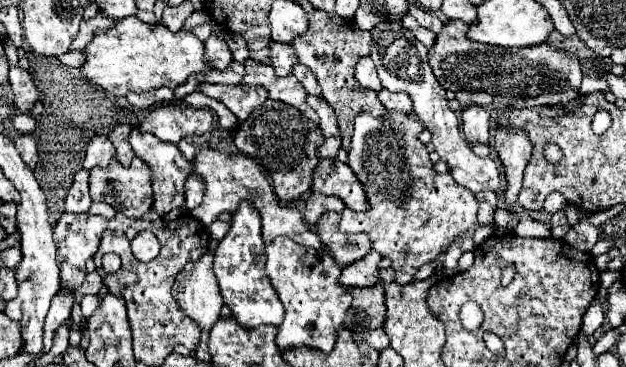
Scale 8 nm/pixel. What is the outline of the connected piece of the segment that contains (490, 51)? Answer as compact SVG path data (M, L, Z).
M450 20L448 24L444 24L442 32L436 38L434 48L428 52L428 62L434 70L436 80L442 84L444 90L488 92L492 96L528 100L538 96L538 78L544 94L556 94L556 92L580 88L582 64L578 56L568 54L562 48L556 48L552 44L540 44L522 50L478 44L466 36L466 30L468 26L464 22Z

